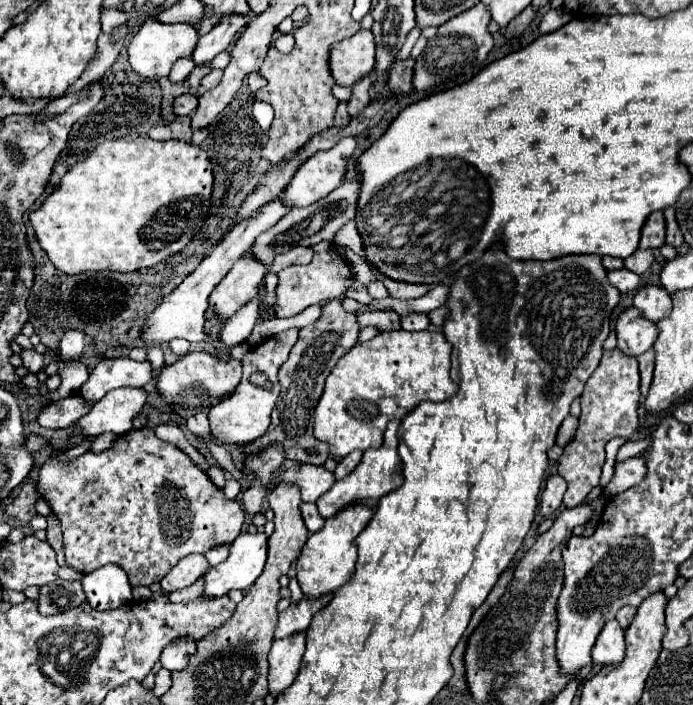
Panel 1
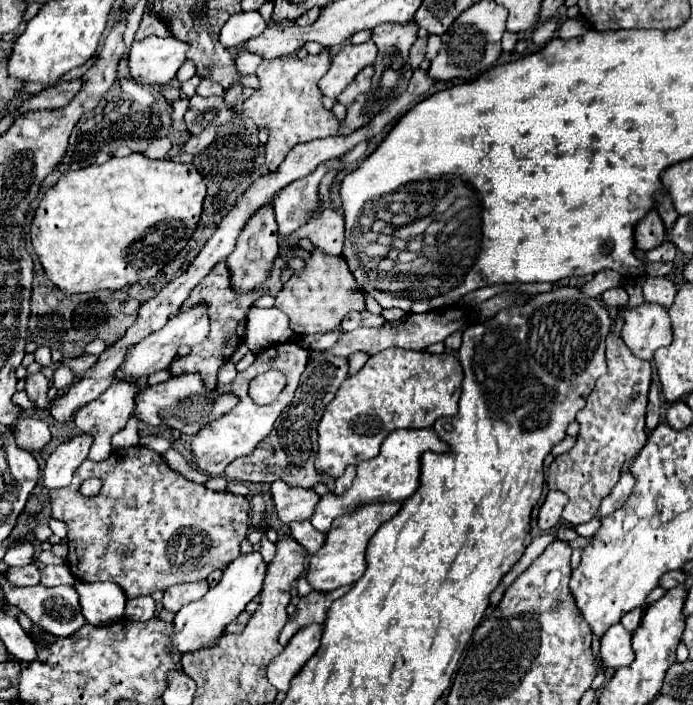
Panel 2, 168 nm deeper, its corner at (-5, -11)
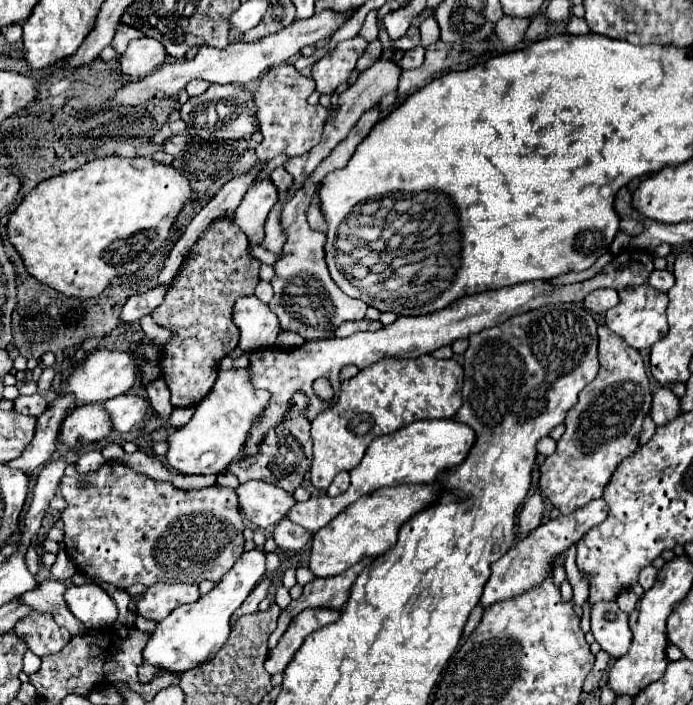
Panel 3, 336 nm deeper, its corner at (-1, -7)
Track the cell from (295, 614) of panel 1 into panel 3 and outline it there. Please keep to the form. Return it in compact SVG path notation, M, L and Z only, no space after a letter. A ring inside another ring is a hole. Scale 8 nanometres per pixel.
M361 560L359 564L351 566L347 572L343 572L339 576L315 578L307 586L303 586L301 598L291 600L291 604L281 612L275 632L269 636L269 648L277 646L279 638L285 634L289 622L301 610L311 608L311 606L331 606L331 610L339 610L349 596L349 588L353 586L353 580L359 576L359 572L365 568L365 564L369 564L369 560Z

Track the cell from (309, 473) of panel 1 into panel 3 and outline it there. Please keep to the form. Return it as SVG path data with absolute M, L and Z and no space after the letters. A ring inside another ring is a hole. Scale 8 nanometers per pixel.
M249 480L237 488L239 508L245 516L261 526L269 528L279 524L279 520L287 518L289 510L297 504L293 494L277 488L275 484L265 484L261 480Z

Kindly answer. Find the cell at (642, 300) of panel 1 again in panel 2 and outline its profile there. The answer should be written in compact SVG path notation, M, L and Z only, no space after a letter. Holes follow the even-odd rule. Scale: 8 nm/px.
M647 276L643 280L643 296L647 302L655 302L669 308L675 300L675 294L677 294L677 288L669 278Z

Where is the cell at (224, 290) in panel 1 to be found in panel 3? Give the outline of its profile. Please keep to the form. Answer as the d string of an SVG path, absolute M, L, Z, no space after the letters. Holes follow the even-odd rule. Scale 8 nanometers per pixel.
M263 180L253 184L247 190L243 202L237 206L233 222L245 232L251 244L259 246L263 242L265 238L263 226L275 202L277 202L277 188L271 184L271 180Z

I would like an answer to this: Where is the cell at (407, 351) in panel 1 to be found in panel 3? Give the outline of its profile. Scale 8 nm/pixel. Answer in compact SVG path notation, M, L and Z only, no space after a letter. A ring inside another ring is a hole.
M385 356L359 370L351 380L341 382L337 402L329 404L311 422L313 486L327 490L337 472L349 472L361 462L377 436L391 434L417 420L451 418L461 406L461 376L463 368L453 358L437 360L433 356L421 356L417 360L401 360Z

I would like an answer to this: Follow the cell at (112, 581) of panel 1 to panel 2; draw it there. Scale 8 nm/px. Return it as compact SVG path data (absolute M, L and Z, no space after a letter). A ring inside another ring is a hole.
M75 582L73 588L79 594L79 604L85 620L93 626L105 626L113 624L123 618L125 610L125 592L117 588L113 582Z

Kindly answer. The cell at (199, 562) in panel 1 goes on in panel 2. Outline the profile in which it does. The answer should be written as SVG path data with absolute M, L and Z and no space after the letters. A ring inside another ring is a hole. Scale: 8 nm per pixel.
M189 582L189 584L177 584L173 588L167 588L163 594L163 608L169 612L177 612L181 606L199 600L209 590L207 582Z

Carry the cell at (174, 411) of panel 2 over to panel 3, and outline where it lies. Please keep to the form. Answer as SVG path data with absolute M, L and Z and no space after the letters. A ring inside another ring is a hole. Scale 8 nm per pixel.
M121 394L103 404L113 416L113 430L129 432L133 426L149 420L155 410L151 402L141 394Z

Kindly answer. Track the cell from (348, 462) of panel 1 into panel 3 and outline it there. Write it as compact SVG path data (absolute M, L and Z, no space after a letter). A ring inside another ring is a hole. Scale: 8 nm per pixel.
M339 472L337 476L335 476L335 480L331 482L331 486L327 488L327 496L339 496L341 492L345 492L349 488L349 472Z

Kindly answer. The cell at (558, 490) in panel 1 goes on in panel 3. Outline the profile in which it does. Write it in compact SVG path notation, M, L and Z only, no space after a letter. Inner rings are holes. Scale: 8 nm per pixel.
M533 494L521 514L519 514L519 530L525 534L525 532L531 532L535 530L539 524L541 524L541 518L543 518L543 512L545 512L545 498L541 494Z

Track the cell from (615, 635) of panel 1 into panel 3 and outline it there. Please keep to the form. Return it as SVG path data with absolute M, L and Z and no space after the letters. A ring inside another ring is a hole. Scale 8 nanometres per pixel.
M597 604L597 608L591 610L591 632L611 658L621 658L631 648L627 616L617 604Z

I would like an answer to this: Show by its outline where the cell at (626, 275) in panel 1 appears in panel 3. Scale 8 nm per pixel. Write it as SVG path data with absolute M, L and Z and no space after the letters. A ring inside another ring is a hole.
M599 288L599 290L593 290L585 300L583 300L585 308L591 308L593 314L603 314L607 312L609 308L617 306L619 304L619 296L615 290L609 290L609 288Z

